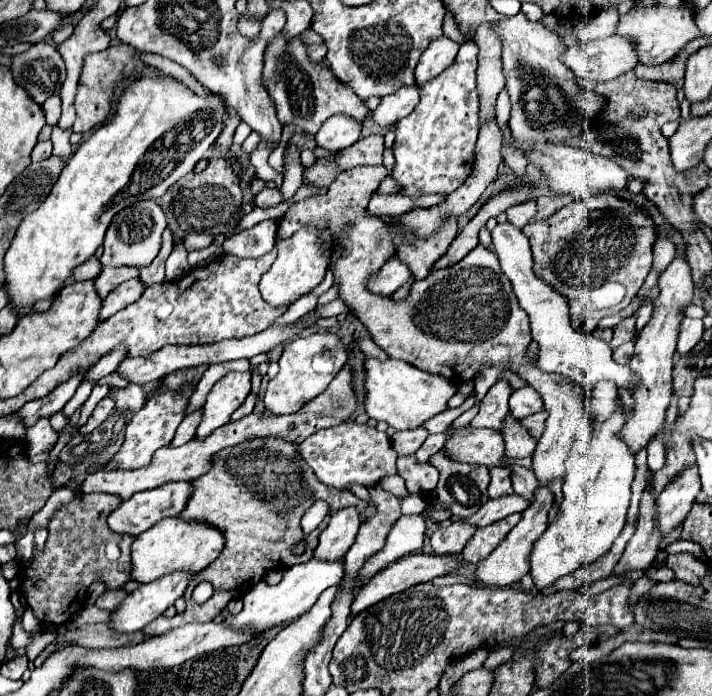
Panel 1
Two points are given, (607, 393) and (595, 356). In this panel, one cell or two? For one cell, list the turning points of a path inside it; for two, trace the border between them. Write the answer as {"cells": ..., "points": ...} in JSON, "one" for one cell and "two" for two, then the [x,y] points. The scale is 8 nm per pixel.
{"cells":"two","points":[[589,397],[596,383],[600,381],[614,381],[618,387]]}

